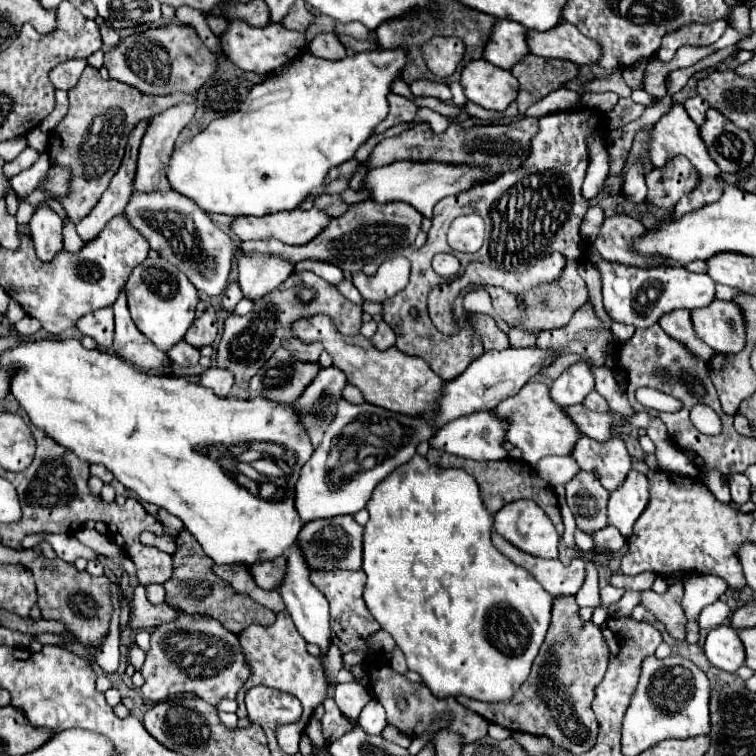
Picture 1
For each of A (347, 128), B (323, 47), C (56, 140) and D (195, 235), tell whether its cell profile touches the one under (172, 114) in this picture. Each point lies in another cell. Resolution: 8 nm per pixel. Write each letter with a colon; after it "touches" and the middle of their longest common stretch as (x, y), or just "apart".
A: touches (169, 165)
B: apart
C: touches (170, 106)
D: touches (151, 191)

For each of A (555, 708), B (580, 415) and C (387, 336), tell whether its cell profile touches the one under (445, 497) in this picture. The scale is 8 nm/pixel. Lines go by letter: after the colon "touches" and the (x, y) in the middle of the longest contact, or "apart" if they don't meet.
A: touches (529, 671)
B: apart
C: apart

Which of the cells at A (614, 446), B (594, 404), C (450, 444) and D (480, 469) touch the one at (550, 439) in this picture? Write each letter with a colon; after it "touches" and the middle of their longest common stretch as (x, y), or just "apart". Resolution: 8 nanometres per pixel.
A: touches (574, 444)
B: apart
C: touches (504, 421)
D: touches (527, 463)

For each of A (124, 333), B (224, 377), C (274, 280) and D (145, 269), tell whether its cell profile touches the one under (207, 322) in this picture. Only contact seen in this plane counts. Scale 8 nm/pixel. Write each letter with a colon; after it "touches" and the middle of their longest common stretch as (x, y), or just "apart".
A: apart
B: apart
C: apart
D: touches (188, 328)

